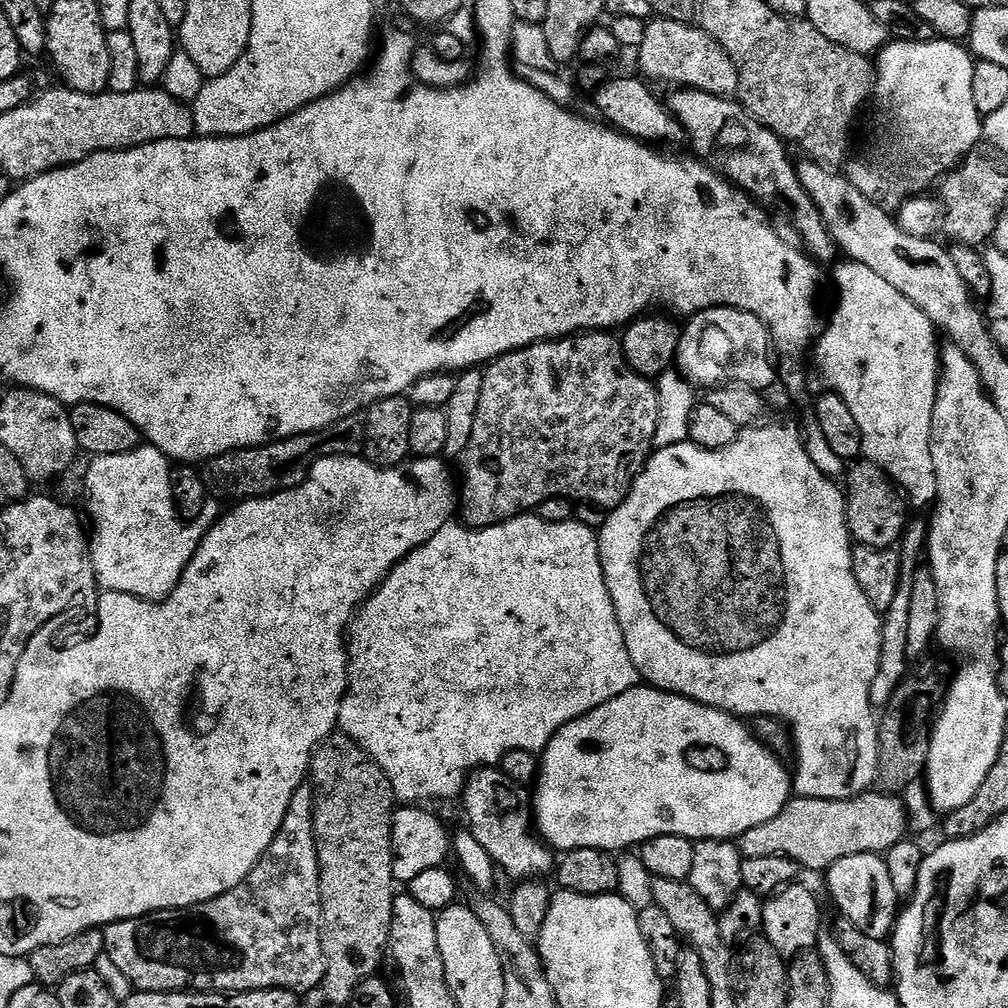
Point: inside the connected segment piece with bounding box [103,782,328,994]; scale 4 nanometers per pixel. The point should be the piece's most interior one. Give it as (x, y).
(268, 932)

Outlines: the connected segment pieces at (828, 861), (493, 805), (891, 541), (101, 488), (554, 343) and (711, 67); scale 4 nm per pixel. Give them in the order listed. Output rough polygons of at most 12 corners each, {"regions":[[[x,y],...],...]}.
{"regions":[[[797,795],[738,837],[746,858],[823,873],[909,835],[899,795]],[[496,766],[468,777],[467,827],[517,881],[558,856],[534,831],[534,796]],[[877,464],[847,469],[848,531],[866,548],[899,545],[901,489]],[[141,446],[89,459],[97,585],[167,600],[204,541],[173,465]],[[612,330],[487,365],[473,528],[627,498],[660,390]],[[656,18],[638,49],[649,81],[739,93],[727,50],[695,23]]]}

